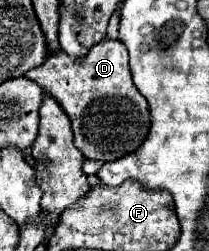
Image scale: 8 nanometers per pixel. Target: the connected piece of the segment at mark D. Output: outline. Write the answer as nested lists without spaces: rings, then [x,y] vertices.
[[[105,36],[99,44],[95,44],[87,52],[87,56],[77,58],[77,60],[71,58],[67,52],[57,50],[39,68],[29,70],[25,76],[35,80],[53,100],[59,102],[59,106],[65,110],[65,114],[71,120],[71,128],[73,128],[73,134],[75,134],[75,146],[89,160],[111,162],[111,160],[123,158],[123,156],[135,152],[143,144],[147,134],[149,134],[151,118],[149,118],[147,100],[131,84],[131,72],[129,72],[129,62],[127,62],[127,48],[119,40],[111,40],[109,36]]]

